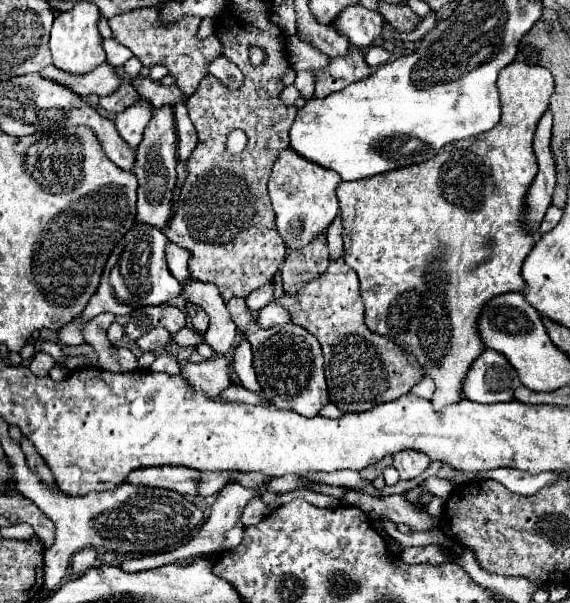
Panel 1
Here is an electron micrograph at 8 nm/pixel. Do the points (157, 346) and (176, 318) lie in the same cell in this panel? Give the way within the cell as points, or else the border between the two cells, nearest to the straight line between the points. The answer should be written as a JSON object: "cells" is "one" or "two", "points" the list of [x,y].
{"cells":"two","points":[[137,341],[147,332],[158,327],[168,330],[172,337]]}

